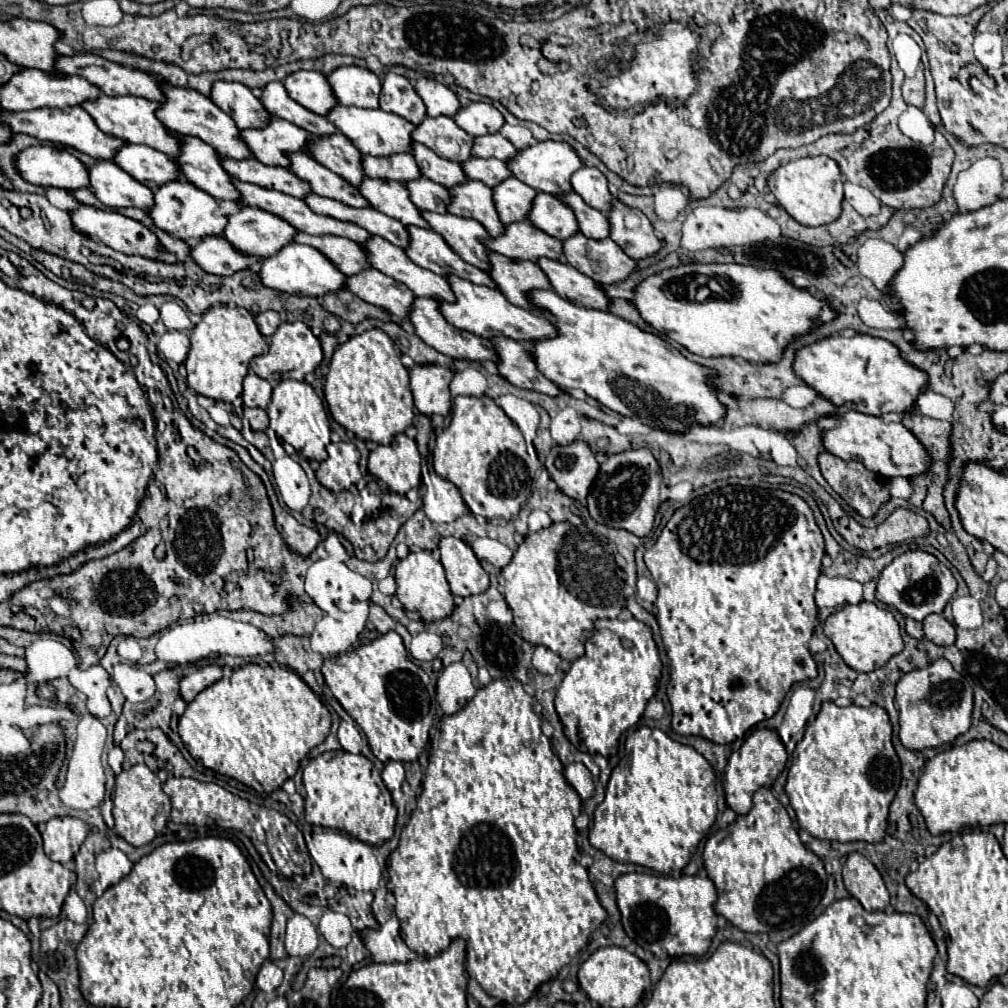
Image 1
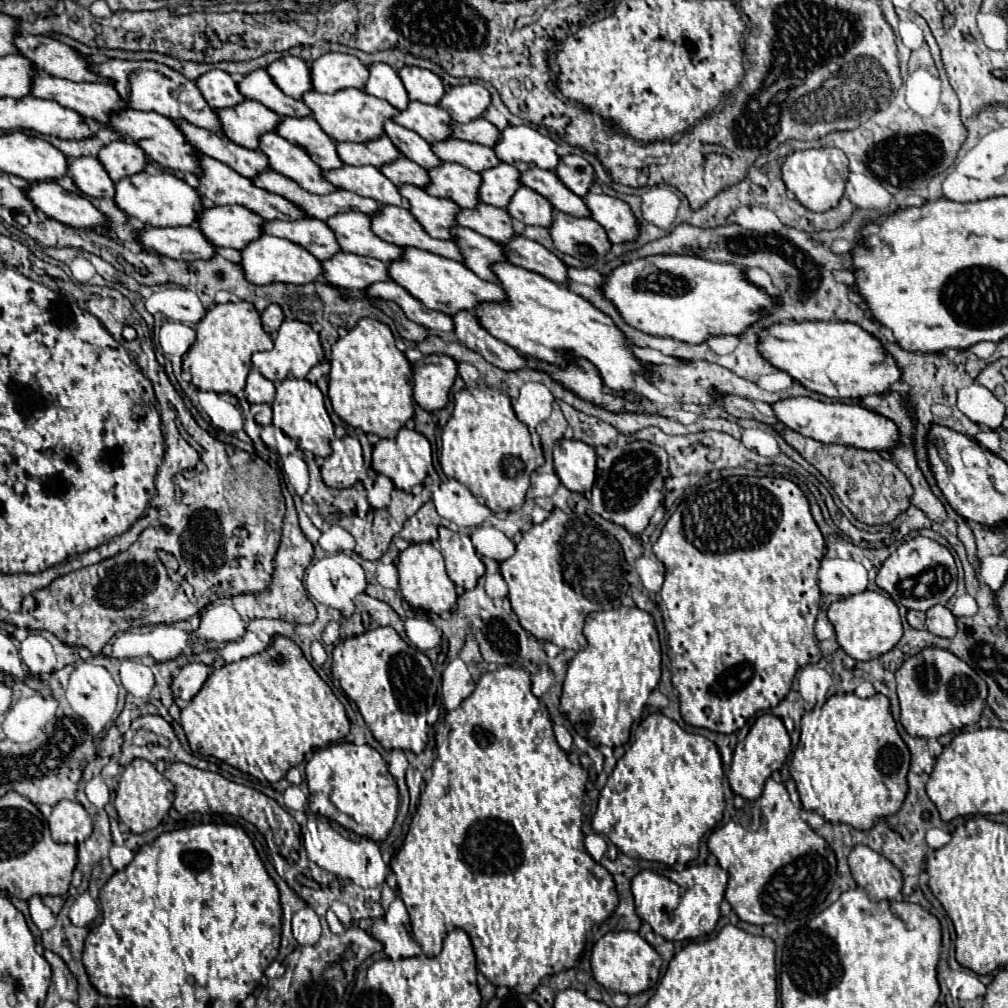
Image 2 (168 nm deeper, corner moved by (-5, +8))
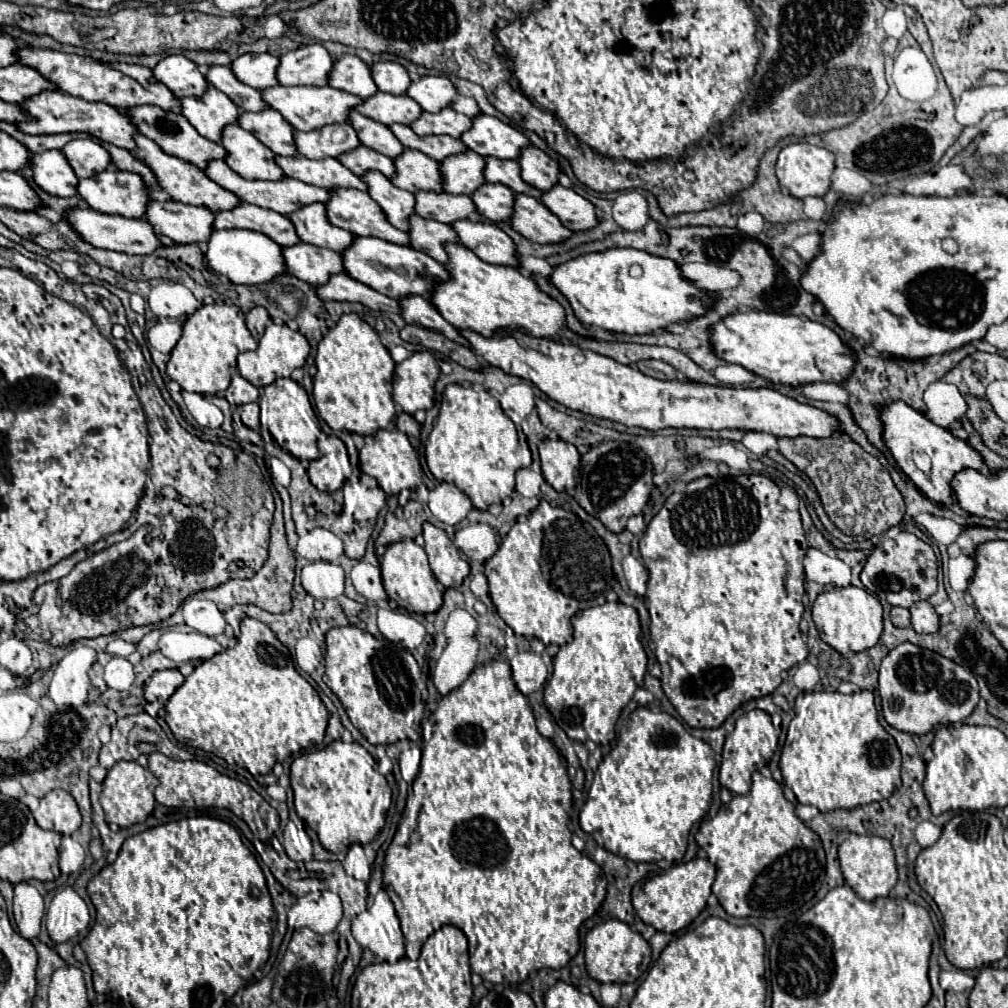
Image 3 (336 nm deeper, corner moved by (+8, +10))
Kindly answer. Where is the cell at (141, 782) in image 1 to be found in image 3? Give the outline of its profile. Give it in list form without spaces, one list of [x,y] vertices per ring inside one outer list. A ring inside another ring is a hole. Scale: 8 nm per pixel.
[[[135,761],[115,763],[107,771],[107,777],[103,781],[103,793],[99,799],[101,807],[105,811],[107,823],[115,823],[119,827],[131,827],[135,823],[143,823],[155,807],[153,791],[157,785],[159,785],[159,779],[153,773],[149,773],[147,769],[143,769],[139,763],[135,763]]]

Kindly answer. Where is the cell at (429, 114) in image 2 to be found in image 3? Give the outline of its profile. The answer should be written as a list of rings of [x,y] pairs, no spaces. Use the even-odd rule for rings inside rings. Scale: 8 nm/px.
[[[375,93],[373,97],[357,105],[355,111],[383,125],[391,123],[409,125],[413,123],[413,119],[421,115],[421,107],[413,99],[409,99],[407,95],[391,95],[391,93]]]

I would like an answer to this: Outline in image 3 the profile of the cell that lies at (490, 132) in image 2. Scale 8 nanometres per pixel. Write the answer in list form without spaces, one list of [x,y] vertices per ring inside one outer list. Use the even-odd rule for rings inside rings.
[[[445,107],[439,113],[423,113],[409,127],[417,135],[449,135],[449,137],[461,137],[461,131],[467,131],[469,129],[469,123],[471,123],[471,119],[467,115],[457,113],[451,107]]]

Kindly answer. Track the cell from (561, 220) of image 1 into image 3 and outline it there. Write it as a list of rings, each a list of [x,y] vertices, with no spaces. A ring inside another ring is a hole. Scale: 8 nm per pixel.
[[[483,183],[471,199],[477,213],[491,221],[507,221],[513,213],[513,191],[501,183]]]

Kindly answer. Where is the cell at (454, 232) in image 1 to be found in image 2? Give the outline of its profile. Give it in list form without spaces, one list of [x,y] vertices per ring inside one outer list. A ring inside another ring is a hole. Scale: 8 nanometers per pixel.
[[[402,185],[400,193],[410,201],[412,215],[418,219],[418,223],[426,229],[428,235],[444,241],[456,239],[452,235],[452,227],[458,225],[456,217],[462,209],[452,199],[446,201],[430,197],[424,189],[418,189],[414,185]]]

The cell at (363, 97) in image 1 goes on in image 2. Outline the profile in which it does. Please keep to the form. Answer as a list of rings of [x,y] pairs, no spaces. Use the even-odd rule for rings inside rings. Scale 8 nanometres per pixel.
[[[326,53],[312,63],[312,85],[318,93],[340,89],[362,89],[368,81],[368,67],[354,55]]]

